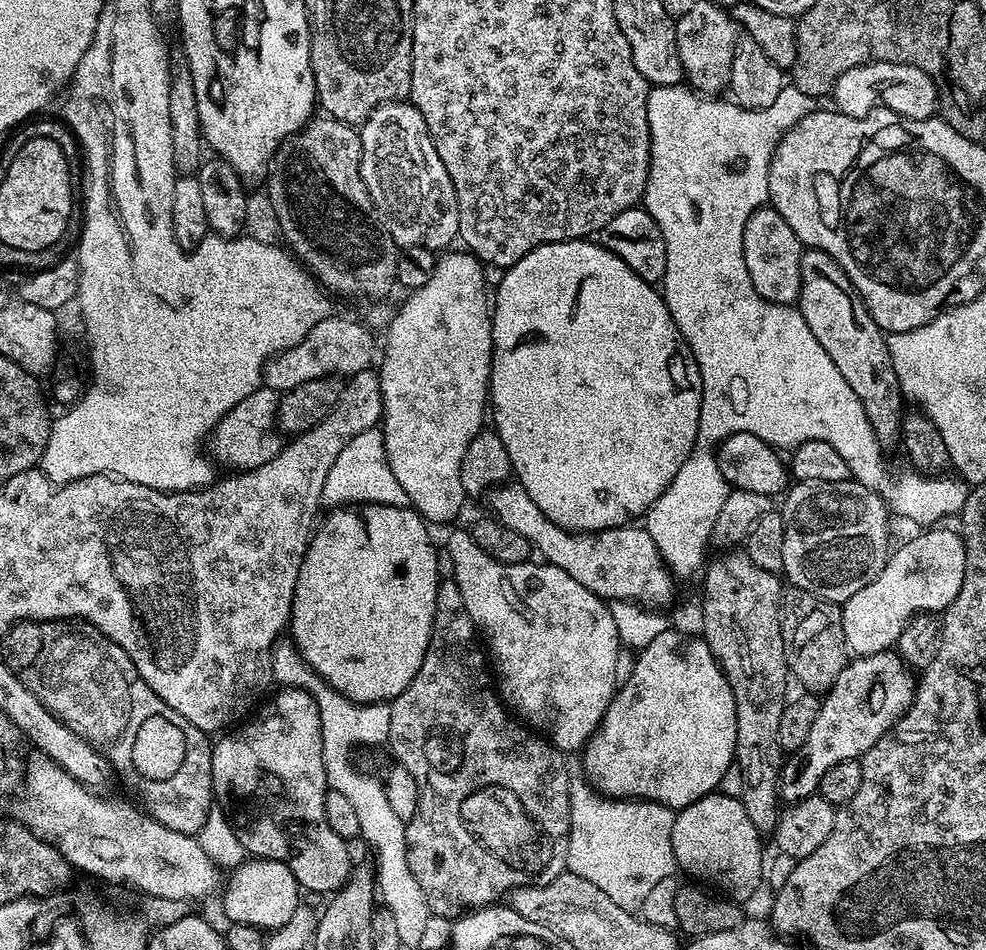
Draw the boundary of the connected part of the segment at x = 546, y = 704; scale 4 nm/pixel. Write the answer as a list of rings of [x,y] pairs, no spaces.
[[[468,530],[449,534],[448,560],[452,563],[451,579],[456,581],[458,590],[462,590],[466,614],[470,614],[477,633],[486,645],[501,701],[527,727],[547,738],[561,752],[571,754],[575,748],[576,751],[583,749],[600,727],[618,687],[614,665],[622,645],[618,638],[618,626],[614,626],[607,603],[586,590],[582,582],[574,582],[566,570],[553,564],[494,562],[494,558],[490,558],[490,554],[474,542]]]

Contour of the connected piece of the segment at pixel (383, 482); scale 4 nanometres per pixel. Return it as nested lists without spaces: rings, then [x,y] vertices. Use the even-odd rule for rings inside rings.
[[[379,427],[358,434],[358,438],[354,438],[354,442],[350,442],[346,450],[338,454],[338,462],[334,462],[334,466],[330,466],[330,474],[326,474],[322,501],[328,506],[389,504],[402,508],[408,504],[406,490],[402,490],[398,478],[394,478],[394,470],[390,470],[390,462],[386,458],[384,434]]]

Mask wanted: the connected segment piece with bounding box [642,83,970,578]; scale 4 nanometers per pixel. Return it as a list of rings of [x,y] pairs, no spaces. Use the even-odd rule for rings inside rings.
[[[683,83],[671,84],[670,86],[657,84],[648,89],[648,121],[650,122],[650,138],[652,139],[652,161],[648,171],[648,181],[644,187],[642,207],[652,215],[654,222],[658,222],[658,230],[662,230],[662,238],[666,238],[666,274],[662,281],[662,295],[670,314],[674,318],[674,322],[678,326],[678,330],[683,334],[684,341],[690,346],[690,350],[698,362],[698,370],[702,378],[702,402],[699,404],[696,417],[696,447],[692,449],[692,453],[688,455],[686,462],[682,462],[682,466],[678,470],[678,474],[674,474],[670,486],[666,486],[666,490],[648,507],[646,513],[646,527],[650,538],[654,538],[654,546],[659,550],[664,563],[667,564],[668,571],[676,578],[692,576],[696,571],[697,575],[705,563],[706,555],[704,556],[704,551],[710,548],[712,526],[714,522],[718,522],[718,510],[722,510],[722,502],[726,502],[730,491],[730,485],[726,478],[722,476],[714,455],[714,449],[728,435],[738,434],[739,432],[754,434],[764,440],[765,443],[780,450],[783,450],[782,448],[791,450],[802,442],[810,442],[811,440],[830,442],[830,446],[834,446],[834,450],[838,450],[838,454],[842,454],[842,458],[846,458],[846,462],[852,465],[851,479],[857,480],[862,486],[880,493],[880,497],[883,498],[885,504],[891,508],[895,515],[897,512],[898,515],[905,516],[906,519],[920,524],[916,526],[936,526],[943,521],[940,520],[943,516],[955,517],[966,502],[970,491],[969,485],[964,485],[962,481],[948,476],[949,474],[923,475],[915,470],[888,472],[887,466],[884,465],[885,449],[880,447],[878,438],[866,418],[866,410],[862,410],[862,402],[858,402],[858,394],[854,394],[854,390],[850,390],[850,386],[846,386],[846,378],[842,378],[842,373],[838,370],[838,366],[834,366],[830,354],[826,354],[822,350],[822,346],[817,344],[816,339],[810,335],[792,336],[796,330],[804,332],[808,329],[806,322],[800,318],[799,307],[775,304],[766,298],[762,298],[762,294],[758,294],[758,290],[754,290],[754,282],[750,282],[750,274],[746,270],[746,258],[742,246],[744,227],[750,218],[750,214],[754,214],[754,210],[765,207],[769,203],[768,179],[770,178],[772,155],[776,153],[776,148],[780,145],[784,133],[791,130],[802,117],[809,116],[814,111],[813,97],[802,94],[802,90],[798,90],[794,86],[786,86],[782,90],[782,94],[778,94],[778,98],[774,98],[774,102],[770,102],[770,106],[765,108],[743,108],[735,104],[731,99],[720,99],[724,98],[701,98],[691,87],[685,86]]]

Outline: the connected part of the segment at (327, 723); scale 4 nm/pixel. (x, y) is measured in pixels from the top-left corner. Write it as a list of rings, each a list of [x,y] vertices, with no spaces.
[[[295,646],[277,647],[272,653],[272,675],[275,683],[290,688],[305,688],[316,700],[320,711],[320,725],[322,726],[322,758],[324,769],[328,775],[328,786],[339,790],[354,806],[354,810],[366,810],[368,788],[378,786],[381,781],[375,775],[363,776],[352,769],[348,761],[348,751],[355,744],[381,744],[388,738],[390,730],[390,707],[383,704],[359,704],[342,693],[336,692],[322,677],[313,672],[310,665],[300,657],[300,652]]]

